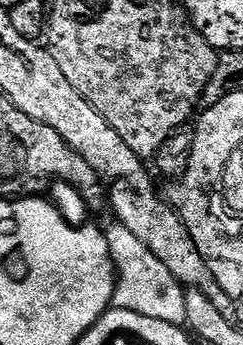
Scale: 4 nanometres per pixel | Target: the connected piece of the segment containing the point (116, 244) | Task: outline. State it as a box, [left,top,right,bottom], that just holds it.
[106,223,187,327]

